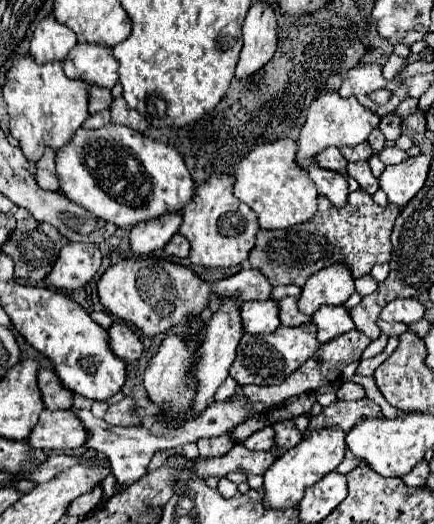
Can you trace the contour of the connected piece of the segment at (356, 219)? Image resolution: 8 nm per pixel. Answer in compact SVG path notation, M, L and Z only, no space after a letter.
M363 189L349 193L343 207L335 207L325 195L319 195L319 209L313 219L281 231L261 231L249 253L249 263L253 269L259 269L271 285L293 283L303 287L313 273L333 265L335 261L343 261L353 271L353 277L363 277L373 265L391 259L389 235L399 211L401 209L395 203L389 203L387 207L377 205Z

